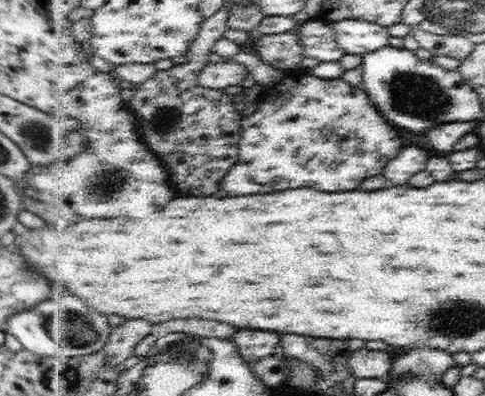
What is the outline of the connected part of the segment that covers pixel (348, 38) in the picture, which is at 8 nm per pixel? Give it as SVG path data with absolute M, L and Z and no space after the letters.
M365 19L335 22L337 40L347 53L364 56L369 52L391 46L391 33L387 26Z

